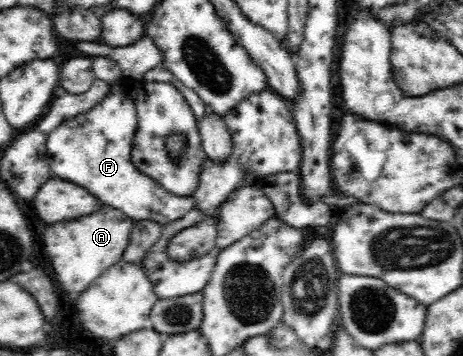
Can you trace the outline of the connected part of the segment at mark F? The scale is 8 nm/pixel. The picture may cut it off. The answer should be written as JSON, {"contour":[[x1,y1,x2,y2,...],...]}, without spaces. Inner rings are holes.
{"contour":[[125,81,111,86,110,91,90,111,78,114,60,124,47,135,46,161,54,177,62,177,80,187,86,187,102,203,124,211,132,219,158,222,162,225,184,217,195,207,192,196,168,193,162,185,138,171,130,161,137,130,135,103,139,85]]}

